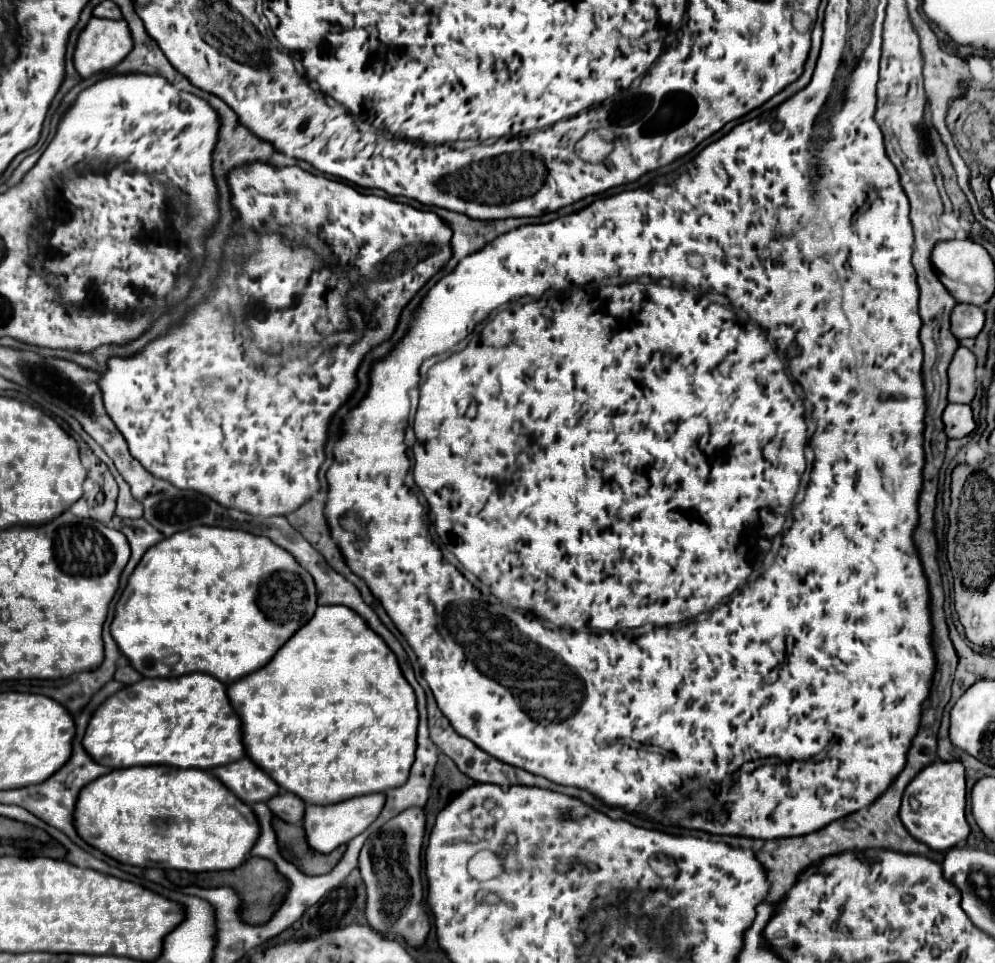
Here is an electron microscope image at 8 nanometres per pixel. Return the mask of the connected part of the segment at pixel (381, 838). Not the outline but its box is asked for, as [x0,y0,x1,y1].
[359,808,431,946]

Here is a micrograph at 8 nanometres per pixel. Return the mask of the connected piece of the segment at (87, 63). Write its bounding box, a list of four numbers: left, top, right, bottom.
[73,16,133,78]

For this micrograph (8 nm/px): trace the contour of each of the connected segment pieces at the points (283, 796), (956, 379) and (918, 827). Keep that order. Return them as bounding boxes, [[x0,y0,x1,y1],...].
[[267,792,305,824],[947,348,975,404],[901,760,969,850]]

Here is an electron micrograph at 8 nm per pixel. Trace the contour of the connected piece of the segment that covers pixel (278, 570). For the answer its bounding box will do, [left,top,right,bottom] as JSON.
[111,526,317,684]

